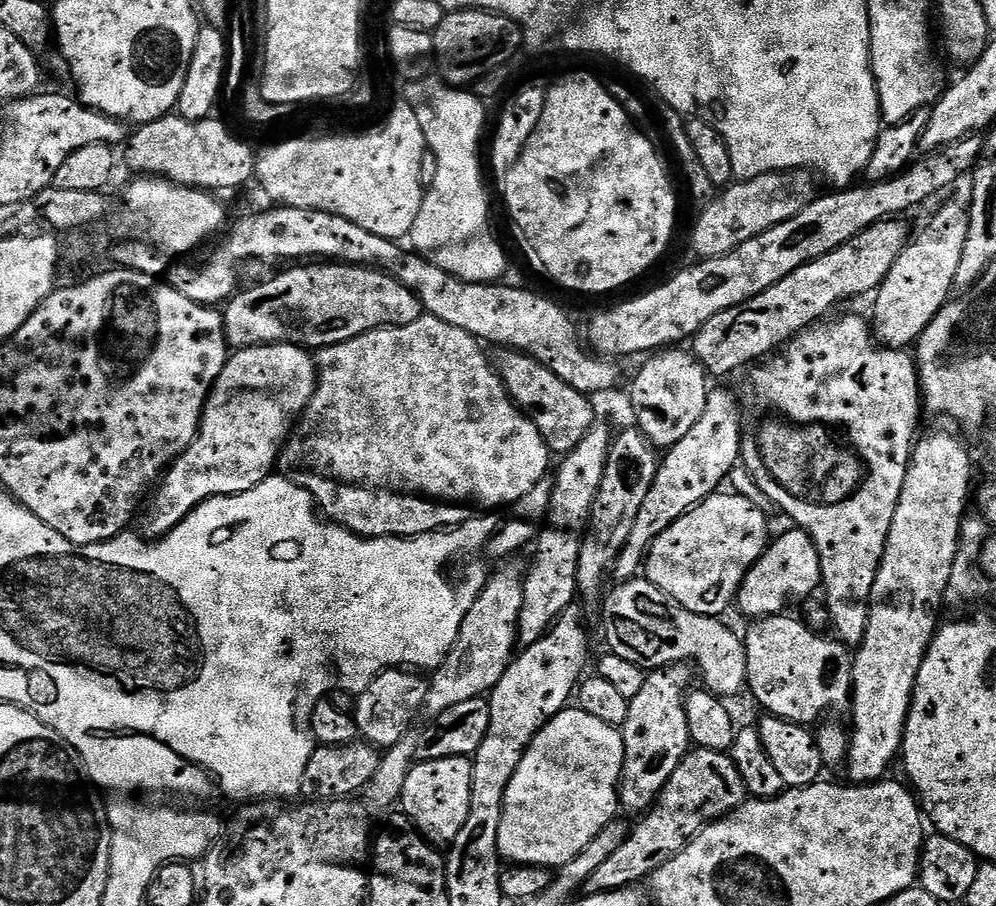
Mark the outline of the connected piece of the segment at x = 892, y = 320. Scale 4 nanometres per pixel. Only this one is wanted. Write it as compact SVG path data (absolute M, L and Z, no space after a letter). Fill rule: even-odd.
M962 203L960 204L944 204L932 216L932 221L921 230L920 233L915 233L914 239L904 247L902 254L894 262L894 266L890 270L890 274L886 274L886 278L880 284L878 291L875 293L876 299L876 320L874 319L874 335L881 345L890 348L899 348L901 350L907 349L909 346L915 345L916 341L920 339L921 334L926 330L926 326L930 326L937 314L944 309L945 304L948 303L950 297L954 292L954 285L956 282L956 275L958 274L958 262L962 262L962 250L968 241L968 209Z

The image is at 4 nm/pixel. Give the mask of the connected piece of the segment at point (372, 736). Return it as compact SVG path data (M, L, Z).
M389 668L366 690L356 696L356 715L354 723L361 732L363 739L374 747L387 750L392 748L400 741L403 736L409 735L412 723L419 717L424 710L426 694L428 693L429 681L424 680L419 671L405 670L404 668Z

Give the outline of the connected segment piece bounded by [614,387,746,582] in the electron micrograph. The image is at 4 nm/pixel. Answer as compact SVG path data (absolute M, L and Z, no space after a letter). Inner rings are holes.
M713 387L708 393L706 410L702 410L702 418L698 418L694 430L690 430L690 434L686 434L682 442L663 453L654 486L650 494L646 494L642 510L638 510L638 522L634 522L630 542L626 542L616 559L614 576L617 576L617 581L637 579L645 567L648 548L654 538L658 538L662 530L674 526L674 522L678 522L682 514L701 504L707 496L713 495L723 485L720 484L723 480L725 483L729 479L732 469L742 460L740 443L744 441L745 423L735 394L724 388Z

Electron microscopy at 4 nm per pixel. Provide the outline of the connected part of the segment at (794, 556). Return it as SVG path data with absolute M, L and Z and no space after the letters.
M789 527L789 532L784 532L780 537L773 539L768 547L764 549L756 565L749 572L745 572L744 581L740 584L738 593L738 608L748 615L748 618L759 618L761 616L774 616L785 611L784 608L791 600L803 601L805 598L811 597L812 592L821 587L820 583L820 555L814 546L812 537L808 533L803 532L801 528Z

